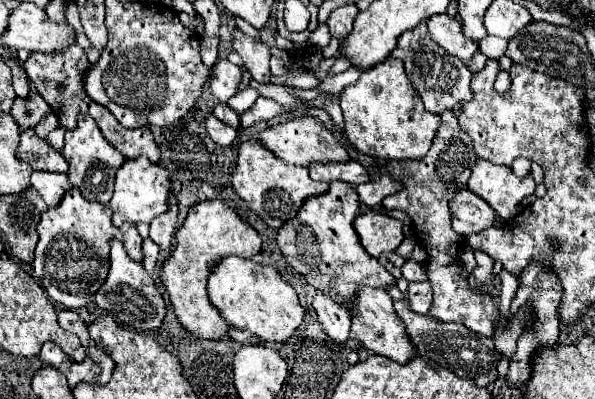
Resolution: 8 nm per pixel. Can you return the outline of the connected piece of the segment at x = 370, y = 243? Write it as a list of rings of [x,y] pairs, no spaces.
[[[373,209],[357,215],[353,227],[365,251],[375,259],[385,251],[395,251],[403,241],[401,221]]]

